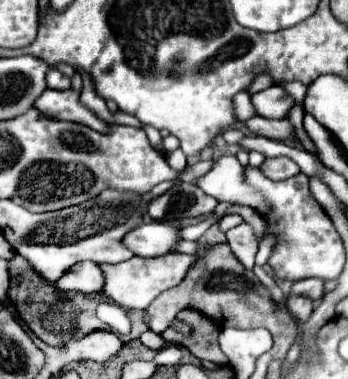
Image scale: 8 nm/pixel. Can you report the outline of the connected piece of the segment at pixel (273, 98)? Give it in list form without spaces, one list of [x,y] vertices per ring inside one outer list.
[[[278,85],[254,93],[252,103],[256,107],[256,113],[268,119],[284,119],[288,117],[288,111],[294,107],[294,99]]]

